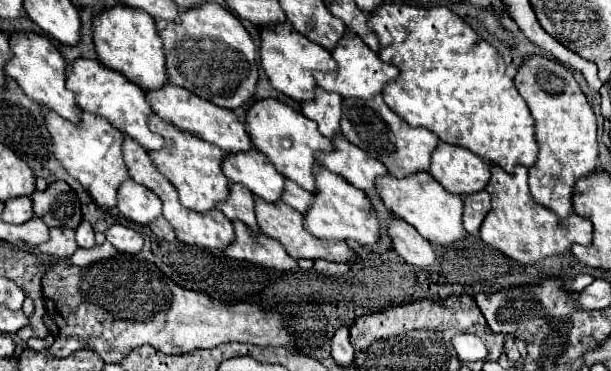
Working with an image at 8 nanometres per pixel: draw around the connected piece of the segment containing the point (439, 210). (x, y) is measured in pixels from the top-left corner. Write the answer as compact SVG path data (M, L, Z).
M428 172L424 174L408 174L404 178L396 178L392 174L384 174L376 178L376 192L380 194L384 206L398 218L412 224L428 242L450 246L466 236L466 230L460 222L462 218L462 198L444 190L440 182L436 182Z

